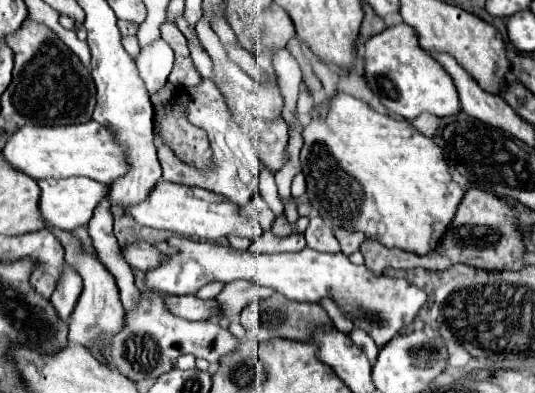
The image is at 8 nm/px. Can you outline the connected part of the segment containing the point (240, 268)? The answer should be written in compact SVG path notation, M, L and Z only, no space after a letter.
M170 236L168 244L176 248L174 254L164 254L160 264L144 272L144 288L160 294L186 296L198 294L208 282L234 282L248 280L258 286L268 286L290 300L318 302L330 296L338 302L340 310L362 328L382 348L390 342L398 330L414 320L420 306L426 302L426 292L408 284L402 278L374 276L366 266L356 266L346 254L324 254L312 248L304 248L294 254L254 254L250 250L236 250L214 242L196 242L180 236Z

